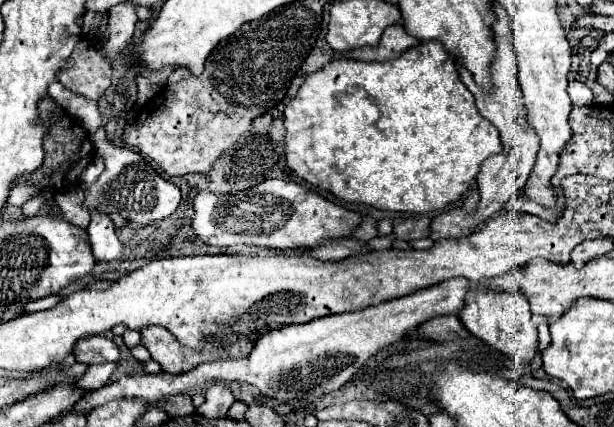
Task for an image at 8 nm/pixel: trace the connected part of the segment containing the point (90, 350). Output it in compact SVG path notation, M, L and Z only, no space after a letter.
M96 335L96 337L78 339L72 347L72 355L76 357L78 363L96 365L96 363L106 363L106 361L116 361L120 351L110 339Z

